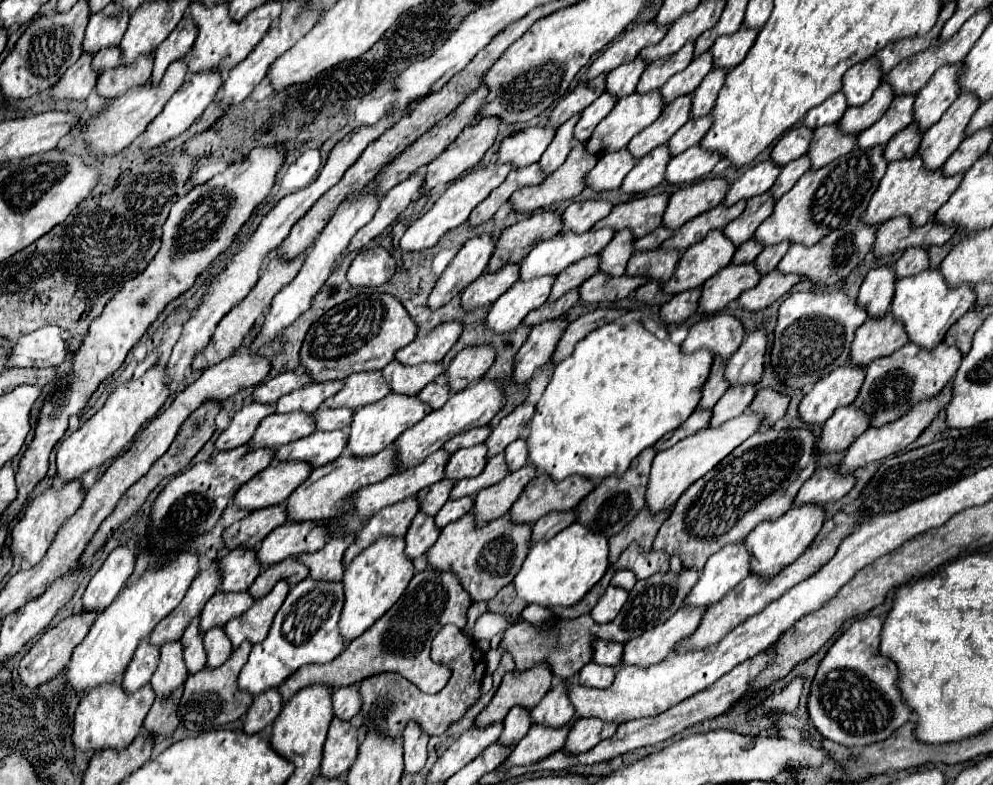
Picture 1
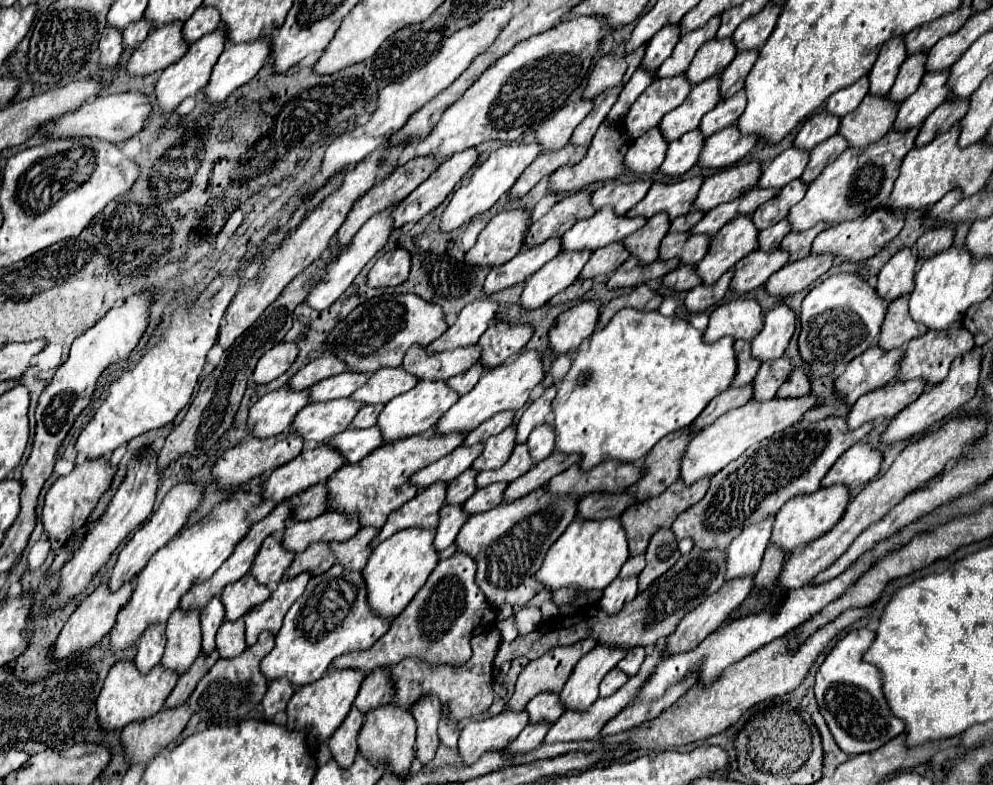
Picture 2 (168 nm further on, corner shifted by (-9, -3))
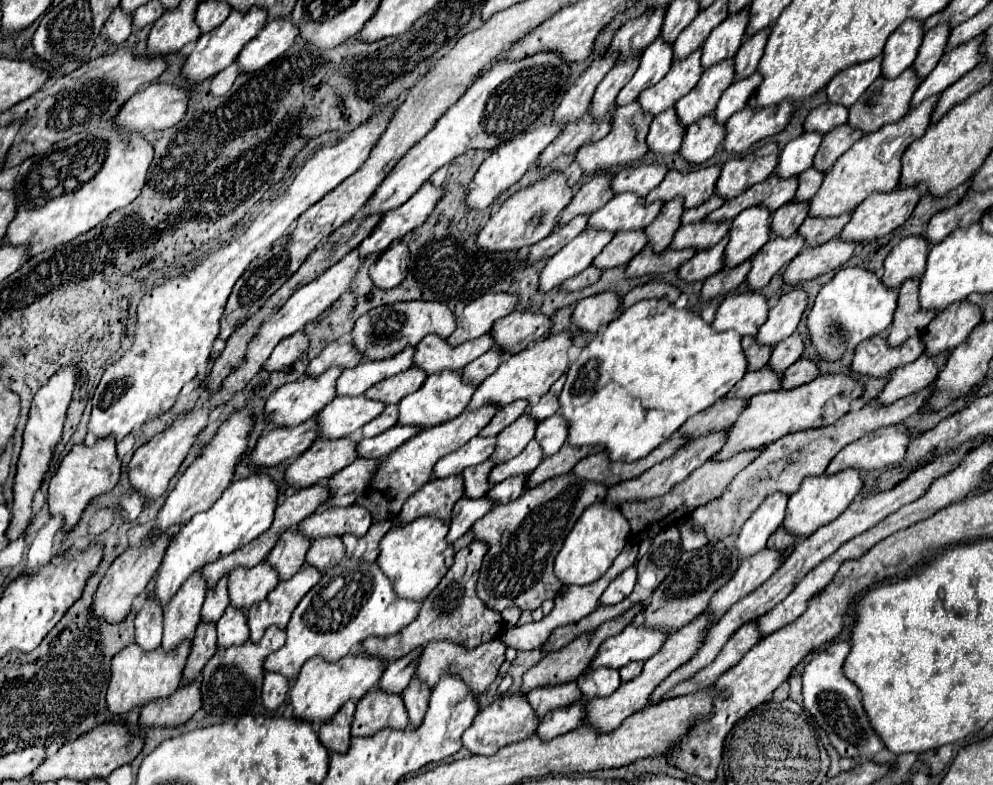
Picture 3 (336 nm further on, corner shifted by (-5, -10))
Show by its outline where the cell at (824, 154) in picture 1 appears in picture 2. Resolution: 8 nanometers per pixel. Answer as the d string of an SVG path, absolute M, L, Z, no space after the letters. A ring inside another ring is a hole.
M866 95L856 111L842 117L838 133L848 139L850 147L866 147L892 129L896 113L898 105L888 101L888 95Z

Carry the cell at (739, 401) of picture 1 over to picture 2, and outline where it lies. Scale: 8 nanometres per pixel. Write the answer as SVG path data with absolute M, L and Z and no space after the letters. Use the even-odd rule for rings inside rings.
M786 355L766 361L760 365L758 375L754 379L754 397L756 401L768 401L768 397L774 397L782 381L790 375L790 359Z

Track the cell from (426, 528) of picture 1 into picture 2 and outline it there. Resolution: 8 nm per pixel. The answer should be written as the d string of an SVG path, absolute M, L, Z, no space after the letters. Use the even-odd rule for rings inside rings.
M446 503L440 511L440 525L438 525L438 531L436 531L436 539L434 539L434 545L438 551L446 549L448 545L454 543L458 531L462 529L462 525L468 521L468 513L464 511L462 505L450 505Z

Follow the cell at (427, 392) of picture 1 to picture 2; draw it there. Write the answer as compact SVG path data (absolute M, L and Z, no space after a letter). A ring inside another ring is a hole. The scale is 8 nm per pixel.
M476 361L466 373L460 373L460 375L456 375L456 377L450 377L448 379L448 385L458 393L458 395L464 395L464 393L468 393L478 381L480 381L480 377L486 373L486 367L480 363L480 361Z

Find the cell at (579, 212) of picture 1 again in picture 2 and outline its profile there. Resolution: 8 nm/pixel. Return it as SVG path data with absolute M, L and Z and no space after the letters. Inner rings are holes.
M636 179L632 183L608 181L604 187L594 191L592 205L596 209L602 209L604 205L614 205L616 213L626 215L640 199L646 197L650 185L652 185L650 179Z

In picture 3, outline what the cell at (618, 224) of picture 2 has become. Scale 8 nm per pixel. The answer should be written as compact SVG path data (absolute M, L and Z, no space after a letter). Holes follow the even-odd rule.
M624 192L608 200L604 208L590 214L588 230L608 230L612 234L626 232L626 230L644 230L654 216L660 212L662 204L642 204L640 198L632 192Z

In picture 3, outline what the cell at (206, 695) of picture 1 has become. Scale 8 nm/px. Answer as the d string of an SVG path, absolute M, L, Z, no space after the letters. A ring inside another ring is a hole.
M270 626L258 644L248 640L242 646L218 650L212 656L212 660L202 670L200 692L202 692L202 708L206 710L208 718L214 724L254 712L254 708L260 704L260 690L262 690L262 680L264 680L262 660L270 652L278 650L284 644L284 640L286 640L286 632L276 626Z

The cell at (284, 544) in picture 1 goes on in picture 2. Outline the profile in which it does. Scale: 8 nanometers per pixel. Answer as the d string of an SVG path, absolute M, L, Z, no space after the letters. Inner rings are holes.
M326 511L310 521L290 521L284 533L284 547L290 551L304 551L316 541L346 541L360 531L358 515Z

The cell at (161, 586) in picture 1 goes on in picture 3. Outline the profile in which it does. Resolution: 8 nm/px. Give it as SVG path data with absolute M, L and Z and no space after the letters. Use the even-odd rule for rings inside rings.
M256 472L244 480L232 482L226 492L214 502L208 512L194 516L168 544L162 564L148 588L148 598L156 600L160 606L166 606L172 596L180 590L184 580L192 572L204 568L204 564L216 562L220 556L232 554L234 550L250 544L262 532L266 532L274 520L278 500L278 486L262 472Z

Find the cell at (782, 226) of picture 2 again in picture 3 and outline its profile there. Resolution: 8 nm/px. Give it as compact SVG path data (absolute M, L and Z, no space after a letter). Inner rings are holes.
M788 202L772 216L772 238L790 238L808 216L808 202Z

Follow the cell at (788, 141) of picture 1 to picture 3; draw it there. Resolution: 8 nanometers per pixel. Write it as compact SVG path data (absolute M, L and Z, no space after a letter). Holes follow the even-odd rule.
M822 104L818 108L814 108L804 122L804 132L820 132L820 134L828 134L830 130L846 124L848 120L848 110L840 104Z

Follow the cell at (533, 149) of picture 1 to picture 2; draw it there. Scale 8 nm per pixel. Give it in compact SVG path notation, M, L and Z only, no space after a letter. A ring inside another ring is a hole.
M580 97L578 101L568 103L554 117L550 117L536 131L536 141L542 145L542 151L560 149L560 145L566 145L570 141L574 129L580 125L580 121L592 109L592 105L594 105L594 101Z

